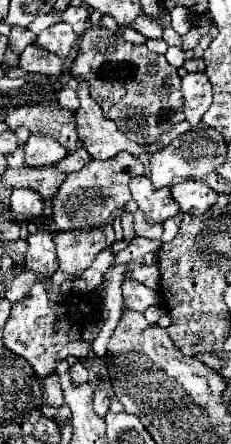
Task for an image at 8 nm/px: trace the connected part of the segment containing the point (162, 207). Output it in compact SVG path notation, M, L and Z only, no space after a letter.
M133 177L129 189L149 223L159 223L179 213L179 205L173 201L171 187L155 189L147 177Z

